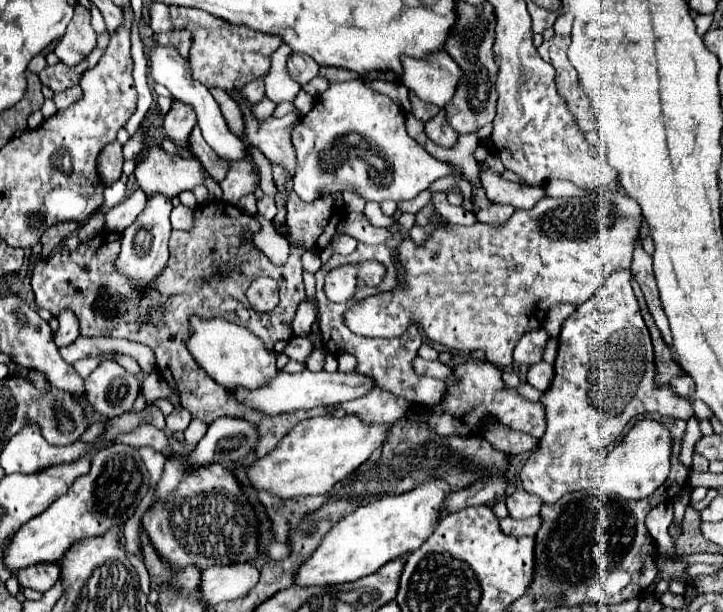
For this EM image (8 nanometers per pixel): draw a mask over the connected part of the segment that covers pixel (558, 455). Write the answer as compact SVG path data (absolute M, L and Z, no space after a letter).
M622 268L606 278L606 284L594 292L576 312L562 324L558 336L558 358L554 362L554 380L542 394L540 402L546 408L546 432L538 450L528 458L520 472L522 486L528 494L538 496L544 504L558 502L564 494L590 488L588 466L604 450L608 450L622 434L624 426L638 414L658 412L662 416L674 416L690 420L694 416L692 402L678 396L670 384L656 386L656 360L650 340L650 332L642 320L638 300L632 292L632 272Z

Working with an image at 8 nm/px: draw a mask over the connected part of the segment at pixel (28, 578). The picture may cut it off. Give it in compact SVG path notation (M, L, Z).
M34 564L34 568L22 568L22 572L16 572L16 578L20 586L46 592L58 582L60 568L54 564Z

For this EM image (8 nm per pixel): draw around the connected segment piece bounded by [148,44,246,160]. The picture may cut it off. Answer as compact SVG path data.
M154 44L154 46L150 48L150 58L148 58L148 62L150 62L150 76L154 78L154 82L166 86L166 88L170 90L170 94L172 94L174 100L180 100L182 104L192 106L192 110L194 110L196 116L198 116L198 126L200 126L200 130L202 130L204 140L216 150L216 154L218 154L220 158L224 158L224 160L238 160L238 158L242 158L242 156L246 154L246 146L242 144L242 140L240 140L236 134L232 134L232 132L228 130L226 120L224 120L224 116L222 116L222 112L220 112L220 106L216 104L216 100L212 98L212 94L208 92L208 88L206 88L202 82L198 82L198 80L192 78L190 62L188 62L188 60L184 60L182 56L178 56L178 52L174 52L174 48Z

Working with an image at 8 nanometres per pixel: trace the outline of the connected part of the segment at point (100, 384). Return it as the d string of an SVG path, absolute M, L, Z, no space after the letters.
M104 360L86 380L86 400L104 418L116 418L130 412L140 394L138 380L118 362Z

